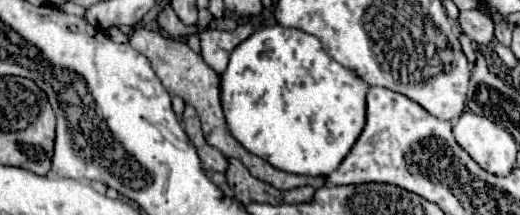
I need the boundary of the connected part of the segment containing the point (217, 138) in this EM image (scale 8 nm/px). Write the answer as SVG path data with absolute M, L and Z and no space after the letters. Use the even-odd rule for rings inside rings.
M124 27L124 33L130 35L130 45L142 53L154 73L158 75L158 79L162 81L162 85L166 87L166 91L170 95L180 95L188 105L192 105L202 121L202 131L204 131L204 137L206 141L218 149L224 157L228 159L238 159L242 161L248 171L274 185L278 191L288 191L288 189L298 189L298 187L304 187L304 185L310 185L312 189L320 189L322 185L326 185L326 179L324 177L302 177L302 175L292 175L292 173L286 173L286 171L280 171L276 167L272 167L270 163L266 163L264 159L248 153L232 135L230 131L226 129L226 121L224 121L224 113L222 113L222 105L220 105L220 77L212 71L212 67L208 67L202 57L198 53L194 53L184 41L174 41L174 39L168 39L164 37L162 33L156 33L156 31L150 31L146 27Z

